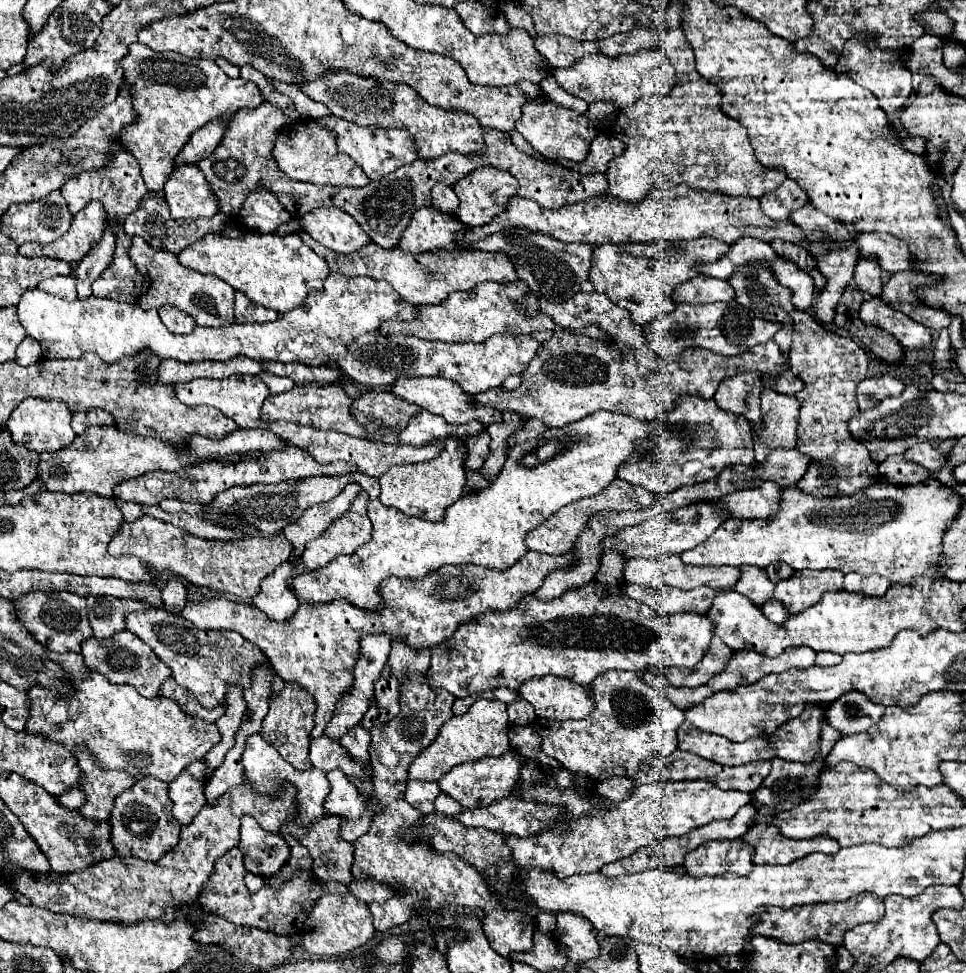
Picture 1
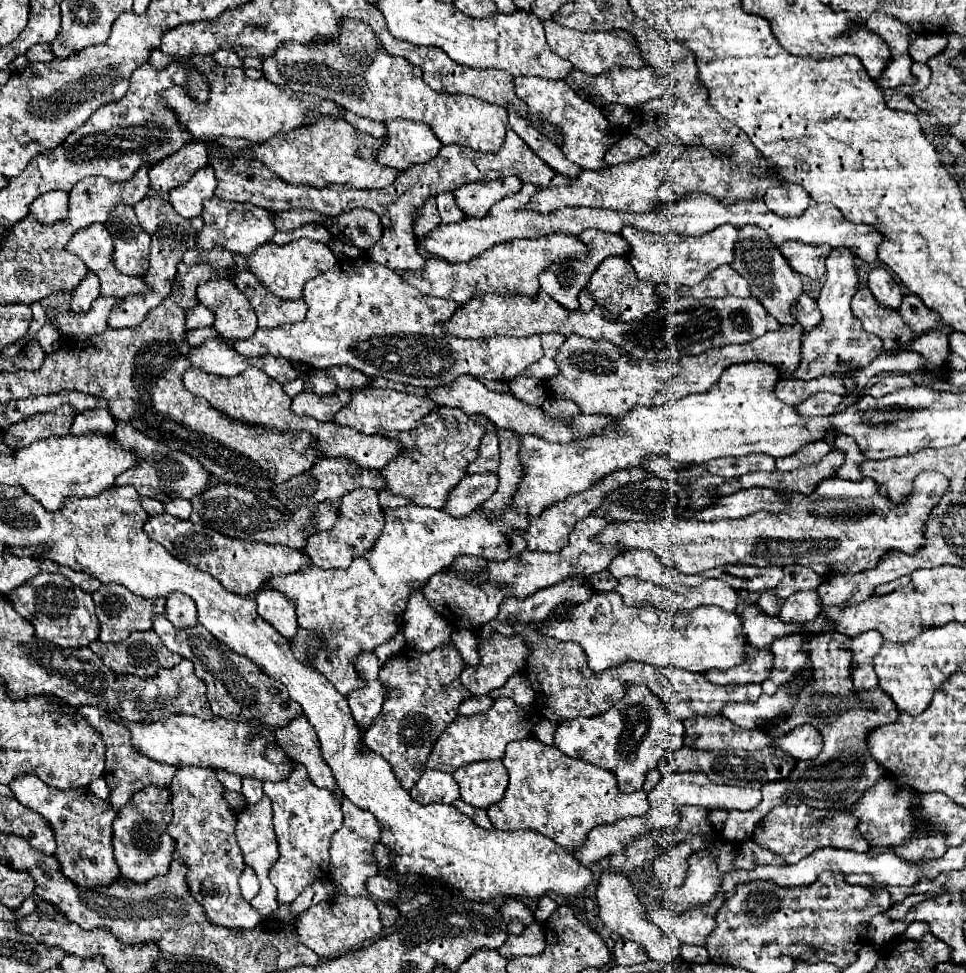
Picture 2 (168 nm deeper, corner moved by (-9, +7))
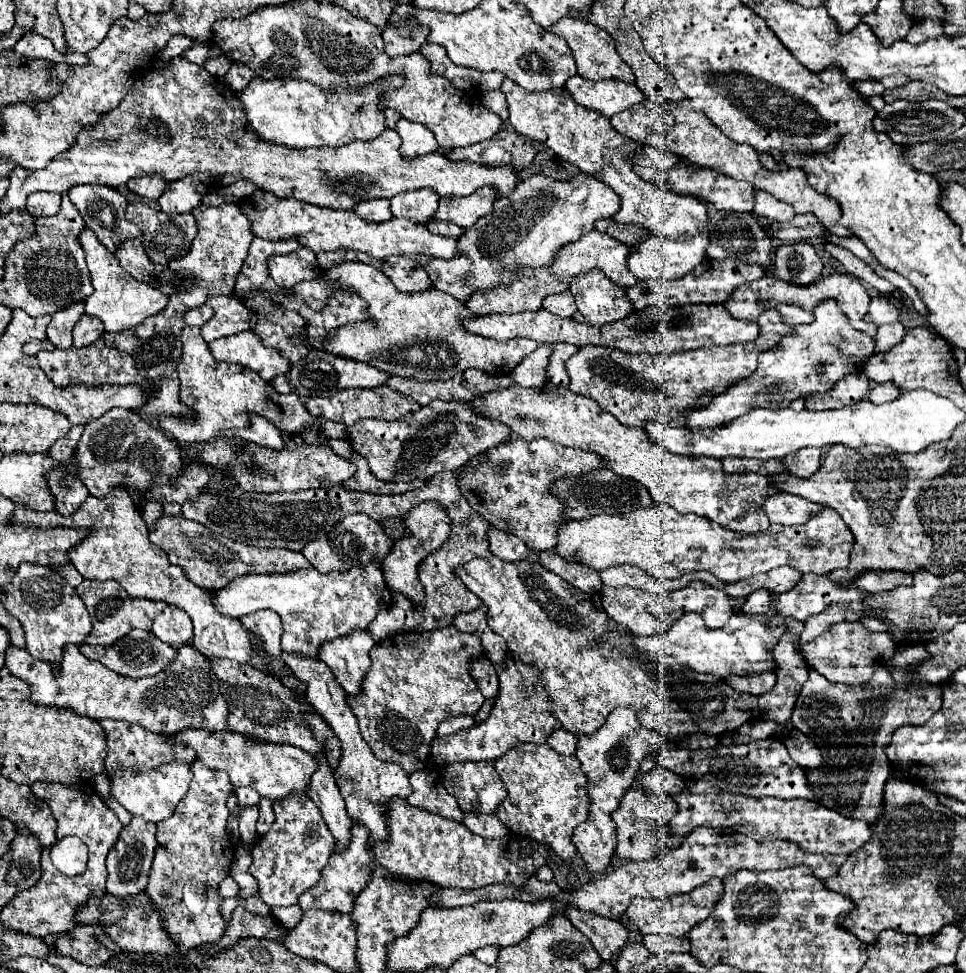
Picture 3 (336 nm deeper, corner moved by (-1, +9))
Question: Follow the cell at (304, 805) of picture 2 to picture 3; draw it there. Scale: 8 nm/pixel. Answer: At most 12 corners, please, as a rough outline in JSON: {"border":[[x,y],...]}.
{"border":[[308,797],[274,805],[250,873],[270,909],[318,883],[334,837]]}

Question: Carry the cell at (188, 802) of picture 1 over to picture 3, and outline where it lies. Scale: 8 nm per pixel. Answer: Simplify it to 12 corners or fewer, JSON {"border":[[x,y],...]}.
{"border":[[192,763],[146,887],[180,953],[222,937],[234,785]]}

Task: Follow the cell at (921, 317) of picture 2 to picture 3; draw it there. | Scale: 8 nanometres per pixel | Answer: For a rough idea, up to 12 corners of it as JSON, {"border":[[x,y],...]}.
{"border":[[902,323],[882,325],[874,337],[874,353],[886,353],[904,337]]}

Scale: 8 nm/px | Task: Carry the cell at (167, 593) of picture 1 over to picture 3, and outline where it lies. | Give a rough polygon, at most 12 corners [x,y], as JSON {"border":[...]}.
{"border":[[166,607],[152,633],[172,645],[192,643],[186,613]]}

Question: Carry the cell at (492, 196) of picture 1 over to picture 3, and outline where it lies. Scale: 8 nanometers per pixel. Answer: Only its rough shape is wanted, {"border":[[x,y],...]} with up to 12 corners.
{"border":[[480,189],[470,197],[440,201],[434,221],[472,227],[490,213],[494,197]]}

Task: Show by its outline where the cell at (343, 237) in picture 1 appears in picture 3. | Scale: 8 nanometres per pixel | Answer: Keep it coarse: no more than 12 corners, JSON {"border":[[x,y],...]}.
{"border":[[388,199],[362,201],[356,211],[368,221],[392,219]]}

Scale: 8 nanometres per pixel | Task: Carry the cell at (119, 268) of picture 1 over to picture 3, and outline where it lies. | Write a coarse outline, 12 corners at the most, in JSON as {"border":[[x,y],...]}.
{"border":[[106,185],[66,195],[98,241],[114,251],[142,235],[126,221],[128,201]]}

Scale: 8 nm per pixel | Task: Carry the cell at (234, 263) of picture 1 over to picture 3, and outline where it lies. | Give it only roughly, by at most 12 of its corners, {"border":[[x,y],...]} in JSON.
{"border":[[298,251],[270,257],[268,269],[282,289],[320,275],[316,255]]}

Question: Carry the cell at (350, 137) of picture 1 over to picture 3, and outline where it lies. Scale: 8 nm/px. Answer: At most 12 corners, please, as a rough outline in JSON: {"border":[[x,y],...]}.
{"border":[[400,119],[402,157],[438,151],[434,133],[422,123]]}

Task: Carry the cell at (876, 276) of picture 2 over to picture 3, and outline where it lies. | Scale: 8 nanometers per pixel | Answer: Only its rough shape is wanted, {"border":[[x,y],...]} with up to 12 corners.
{"border":[[886,295],[870,301],[864,321],[896,323],[898,309]]}

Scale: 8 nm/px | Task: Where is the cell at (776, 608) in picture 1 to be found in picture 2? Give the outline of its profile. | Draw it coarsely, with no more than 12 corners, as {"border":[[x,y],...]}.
{"border":[[770,591],[760,595],[758,607],[768,615],[780,613],[778,597]]}

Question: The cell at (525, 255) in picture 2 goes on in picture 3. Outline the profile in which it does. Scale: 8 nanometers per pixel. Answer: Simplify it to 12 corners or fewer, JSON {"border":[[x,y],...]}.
{"border":[[592,229],[550,269],[526,269],[514,285],[474,293],[476,315],[538,311],[592,269],[632,287],[630,247]]}

